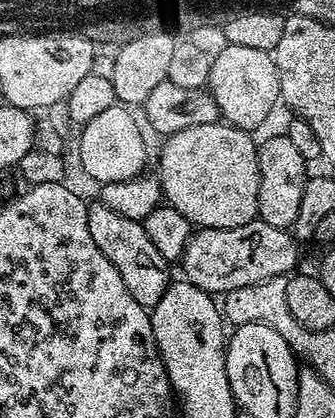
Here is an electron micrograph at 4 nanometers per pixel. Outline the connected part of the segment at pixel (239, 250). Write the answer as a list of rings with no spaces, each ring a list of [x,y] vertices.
[[[257,218],[244,222],[244,226],[198,228],[191,231],[182,251],[181,275],[192,286],[200,286],[200,290],[225,294],[240,290],[240,286],[252,286],[268,278],[293,273],[297,269],[294,267],[298,264],[298,248],[299,241],[287,229],[268,226],[268,222]]]

